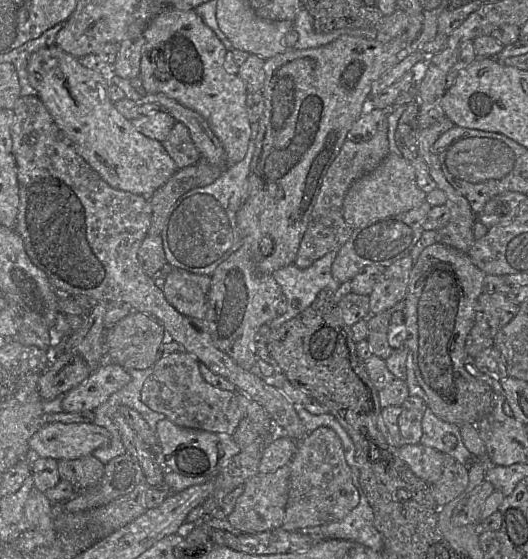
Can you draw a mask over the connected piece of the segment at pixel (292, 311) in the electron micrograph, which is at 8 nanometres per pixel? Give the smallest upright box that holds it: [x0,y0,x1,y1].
[269,251,340,329]

